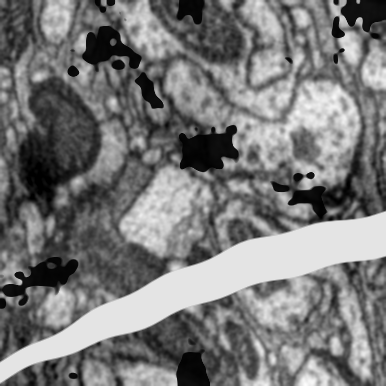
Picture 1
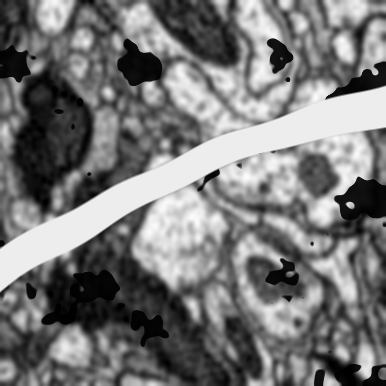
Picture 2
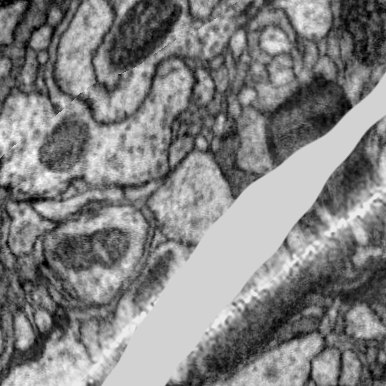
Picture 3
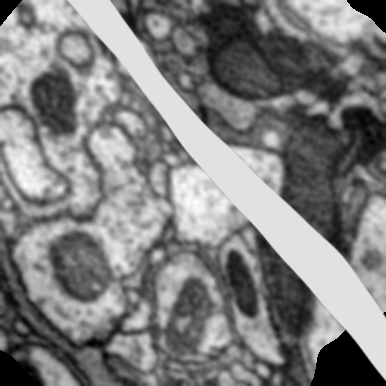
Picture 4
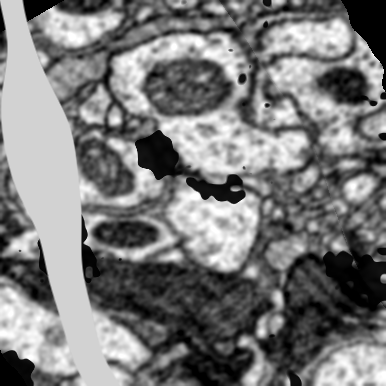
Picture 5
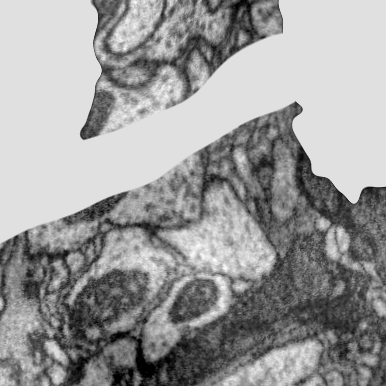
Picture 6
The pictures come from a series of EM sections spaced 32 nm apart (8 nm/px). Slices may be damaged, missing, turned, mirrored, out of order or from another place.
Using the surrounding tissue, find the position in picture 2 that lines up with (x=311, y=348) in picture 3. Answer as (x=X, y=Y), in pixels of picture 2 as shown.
(x=129, y=385)

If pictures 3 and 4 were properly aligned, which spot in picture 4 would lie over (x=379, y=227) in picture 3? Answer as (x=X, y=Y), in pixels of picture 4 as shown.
(x=330, y=87)

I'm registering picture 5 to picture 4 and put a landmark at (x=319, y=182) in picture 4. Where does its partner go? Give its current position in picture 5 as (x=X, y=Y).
(x=184, y=305)

